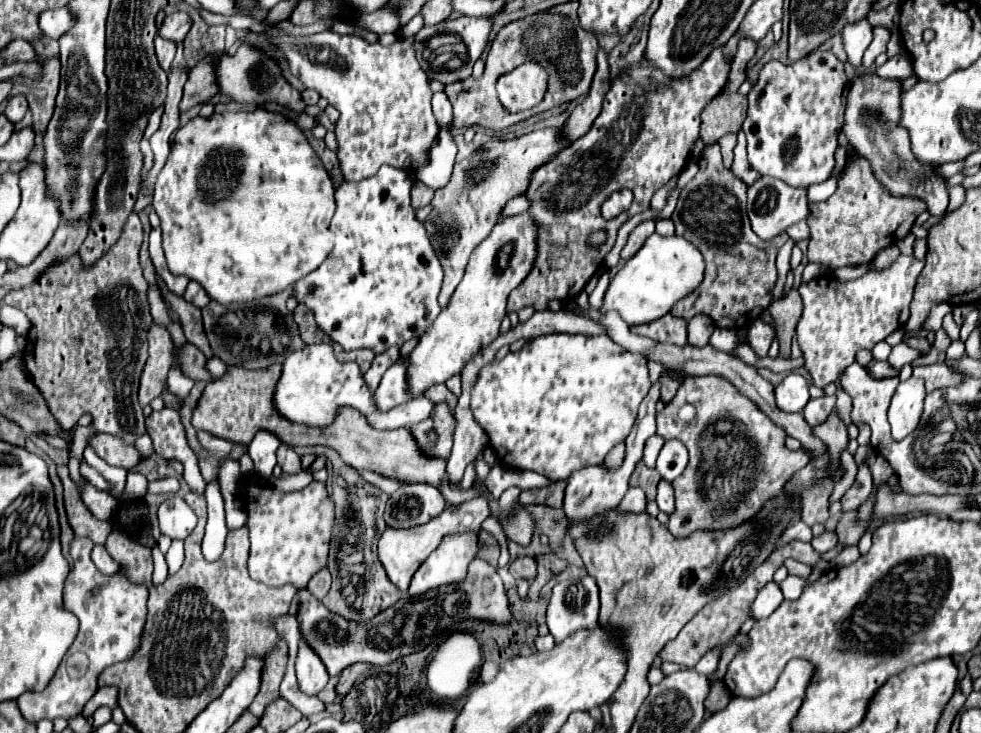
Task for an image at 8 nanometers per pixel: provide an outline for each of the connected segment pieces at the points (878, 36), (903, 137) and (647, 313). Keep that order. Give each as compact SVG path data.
M879 26L873 28L873 40L871 40L871 44L867 46L867 50L865 50L865 54L863 54L863 66L865 66L865 68L869 68L869 66L875 62L875 58L877 58L881 52L887 50L889 36L891 36L891 32L889 32L887 28L879 28Z
M875 72L855 76L845 110L843 132L851 148L869 160L875 178L883 182L893 196L913 196L927 204L933 216L943 216L949 204L949 184L947 178L937 174L937 166L923 164L911 152L911 140L907 128L901 126L901 80L881 78Z
M651 234L645 240L643 248L631 260L627 260L611 278L599 312L607 314L615 310L629 326L653 322L667 314L679 298L695 290L695 286L703 280L703 270L703 256L695 246L691 246L691 242L679 236L665 238L659 234Z

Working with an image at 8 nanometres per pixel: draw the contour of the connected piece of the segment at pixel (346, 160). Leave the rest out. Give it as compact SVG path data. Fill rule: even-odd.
M269 30L271 42L291 64L291 72L299 76L299 80L319 92L333 108L339 110L339 120L335 124L337 134L337 160L345 180L363 180L383 164L395 166L399 170L413 172L427 164L429 148L439 134L437 120L431 112L431 88L427 84L427 74L421 70L415 52L411 50L411 38L401 38L393 46L369 44L363 38L351 38L331 32L321 32L313 36L287 36L279 30Z

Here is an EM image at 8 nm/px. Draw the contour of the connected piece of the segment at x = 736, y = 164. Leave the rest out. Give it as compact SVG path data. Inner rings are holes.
M739 132L739 138L737 138L737 146L735 146L735 158L733 158L733 164L731 164L731 172L741 178L747 186L751 186L757 178L759 178L759 172L755 172L749 162L747 162L747 152L745 152L745 136L743 132Z

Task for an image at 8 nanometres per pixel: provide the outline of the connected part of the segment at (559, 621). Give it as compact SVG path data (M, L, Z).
M585 574L583 578L561 580L553 588L553 594L547 606L547 626L557 644L569 638L571 634L575 634L577 630L595 630L597 616L599 616L599 588L595 584L595 578Z

